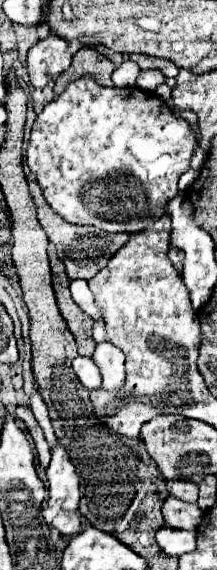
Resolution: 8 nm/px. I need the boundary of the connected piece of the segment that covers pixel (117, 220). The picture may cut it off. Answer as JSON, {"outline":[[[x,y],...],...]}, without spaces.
{"outline":[[[81,77],[81,79],[71,81],[67,85],[67,89],[61,95],[57,95],[53,101],[49,101],[45,105],[45,109],[37,115],[33,129],[31,129],[29,145],[27,145],[27,165],[29,165],[31,173],[35,173],[35,181],[39,183],[49,207],[57,215],[61,215],[65,221],[75,223],[75,225],[93,225],[93,227],[109,231],[109,233],[137,233],[137,231],[143,231],[149,225],[153,225],[153,221],[157,221],[165,213],[165,203],[169,203],[179,193],[177,181],[185,173],[185,169],[189,169],[189,161],[193,157],[193,145],[195,145],[195,137],[193,137],[193,133],[189,133],[189,125],[185,125],[185,121],[173,117],[173,113],[169,113],[169,107],[165,105],[165,101],[161,101],[157,95],[145,93],[137,87],[123,87],[123,89],[101,87],[93,81],[93,77]]]}

